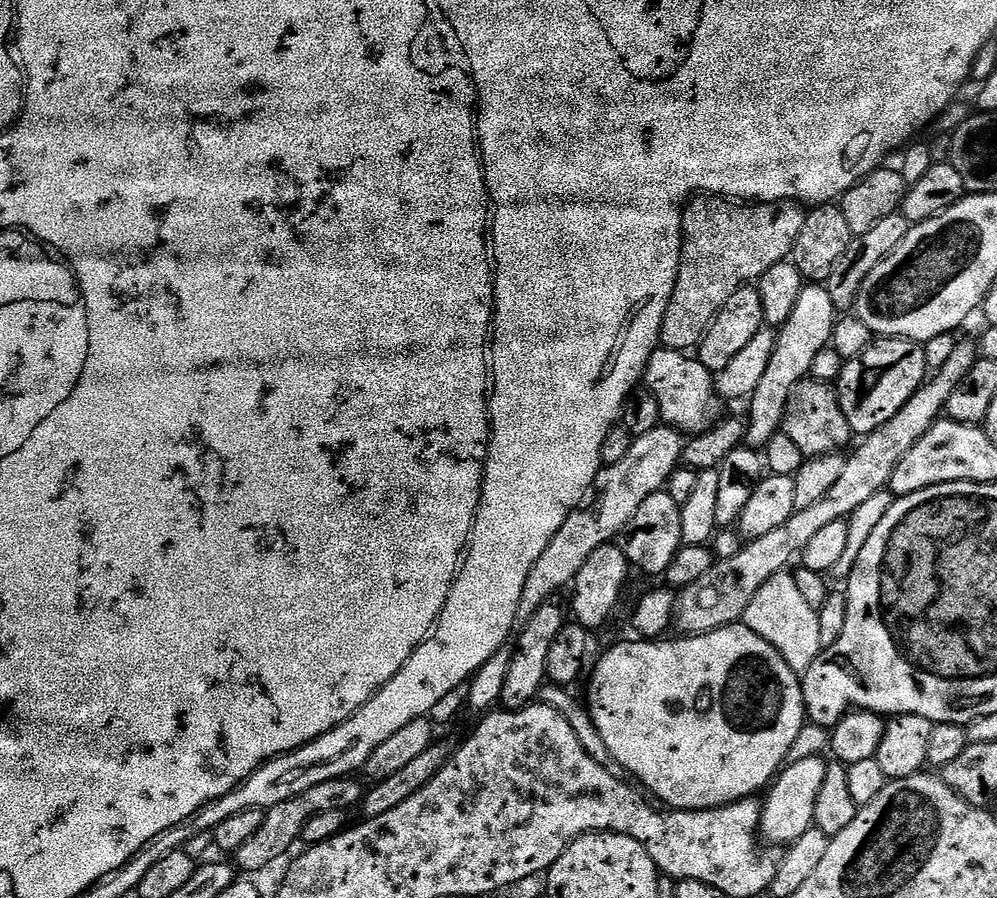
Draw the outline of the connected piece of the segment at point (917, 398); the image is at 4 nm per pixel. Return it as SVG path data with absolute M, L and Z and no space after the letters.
M961 339L954 346L954 355L946 361L946 366L942 366L931 378L924 381L923 386L914 394L914 398L910 398L910 402L906 402L906 406L902 406L902 410L898 410L898 414L894 414L894 418L890 418L890 422L886 422L878 430L874 430L870 435L863 437L855 445L856 453L845 459L844 469L838 477L838 482L834 482L834 486L830 486L830 490L826 490L826 494L814 506L809 508L801 508L786 522L782 522L782 526L778 526L778 530L770 530L770 534L762 534L762 538L747 541L741 552L736 552L733 556L728 556L724 561L720 560L712 565L709 572L694 582L692 585L686 585L678 596L678 628L680 624L681 633L699 634L702 632L713 632L719 628L728 628L732 624L738 624L743 621L747 607L753 601L754 596L766 582L779 572L785 571L789 567L787 565L792 559L799 557L806 550L806 545L814 539L829 522L838 522L854 514L854 510L858 510L858 506L863 504L870 498L874 498L874 494L885 491L891 485L892 475L898 466L898 462L902 462L902 458L911 448L916 445L918 438L922 438L922 434L926 434L928 430L934 427L936 421L945 415L950 396L954 394L954 390L958 390L958 386L966 374L970 374L970 370L975 366L978 359L978 348L975 343L972 344L968 340Z

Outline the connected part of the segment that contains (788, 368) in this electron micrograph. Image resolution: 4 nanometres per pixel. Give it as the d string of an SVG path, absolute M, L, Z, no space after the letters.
M808 284L796 302L789 320L783 325L776 338L776 347L769 353L768 364L757 384L753 385L750 401L750 418L745 427L745 445L763 450L777 435L784 423L785 410L788 408L790 394L794 386L800 384L812 371L814 359L819 351L829 347L838 311L833 306L827 287Z

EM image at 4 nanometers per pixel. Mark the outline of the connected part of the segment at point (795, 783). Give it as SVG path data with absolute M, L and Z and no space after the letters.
M823 755L803 759L802 762L787 766L777 775L774 783L767 789L768 800L763 801L759 835L772 844L790 846L802 834L814 826L814 806L818 802L818 790L826 782L829 761Z

